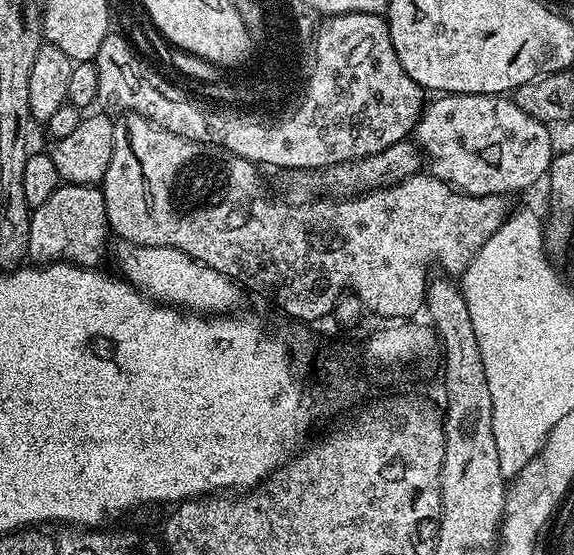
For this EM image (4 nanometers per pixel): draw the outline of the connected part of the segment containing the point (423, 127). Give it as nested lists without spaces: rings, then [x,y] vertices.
[[[451,94],[437,95],[432,98],[434,101],[424,106],[421,111],[421,118],[418,119],[415,128],[415,141],[419,146],[424,160],[427,162],[427,169],[432,176],[438,177],[443,183],[452,185],[460,193],[466,193],[472,197],[486,197],[487,195],[514,195],[519,189],[529,189],[537,180],[544,178],[549,171],[549,165],[555,156],[551,147],[549,126],[544,121],[527,115],[522,108],[517,107],[513,99],[508,96],[485,96],[483,94]]]

